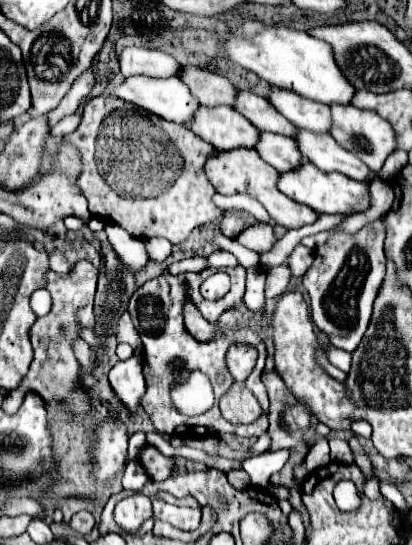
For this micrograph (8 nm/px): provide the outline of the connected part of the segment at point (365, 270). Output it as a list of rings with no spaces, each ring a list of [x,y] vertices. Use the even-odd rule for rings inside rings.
[[[374,221],[372,225],[364,227],[362,231],[354,233],[354,235],[348,235],[342,231],[332,233],[328,243],[318,247],[314,265],[302,277],[302,283],[310,295],[310,311],[314,317],[314,325],[318,329],[322,329],[322,333],[328,335],[328,341],[334,347],[340,347],[348,353],[352,353],[358,347],[358,343],[370,323],[374,295],[378,295],[378,287],[382,285],[382,275],[386,273],[386,257],[384,257],[384,249],[382,249],[384,237],[386,237],[386,231],[384,231],[382,221]]]

